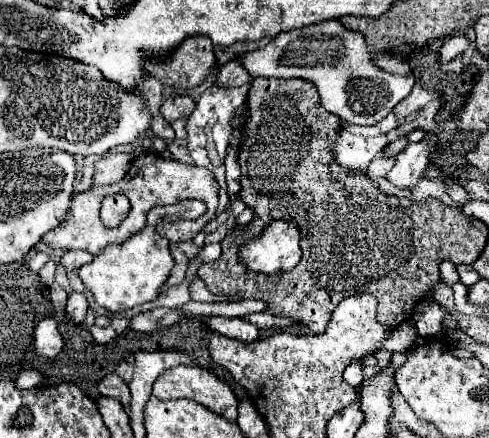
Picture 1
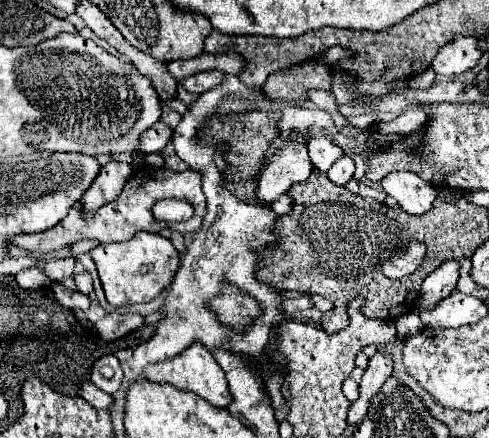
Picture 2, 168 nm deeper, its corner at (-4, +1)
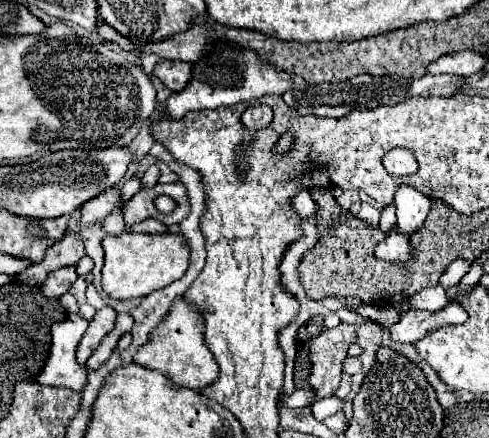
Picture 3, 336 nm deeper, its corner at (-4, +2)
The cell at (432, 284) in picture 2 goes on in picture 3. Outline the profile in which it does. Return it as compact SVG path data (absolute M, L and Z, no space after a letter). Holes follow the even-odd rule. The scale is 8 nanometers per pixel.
M460 258L454 260L454 262L450 262L450 264L446 266L444 274L440 276L440 286L442 286L442 288L458 286L458 282L462 280L462 276L468 272L468 266L470 266L470 262L460 260Z

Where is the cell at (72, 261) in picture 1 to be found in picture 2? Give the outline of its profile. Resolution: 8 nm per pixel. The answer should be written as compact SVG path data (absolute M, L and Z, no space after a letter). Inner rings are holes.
M66 257L66 259L46 259L46 261L38 261L36 267L40 271L44 271L48 275L50 281L62 281L66 277L70 277L74 273L74 263L76 259L74 257Z

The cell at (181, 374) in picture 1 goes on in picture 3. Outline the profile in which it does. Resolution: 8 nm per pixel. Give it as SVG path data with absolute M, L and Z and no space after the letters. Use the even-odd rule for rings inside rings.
M182 298L176 300L172 304L172 310L168 312L168 316L160 322L160 326L152 332L148 344L144 344L138 352L134 362L150 368L150 370L158 370L164 376L168 376L172 382L198 390L202 392L206 386L210 386L212 382L218 380L220 376L220 368L216 366L216 360L212 358L212 354L208 354L208 348L204 346L204 334L202 334L202 316L198 310L194 310L194 306L188 306Z

